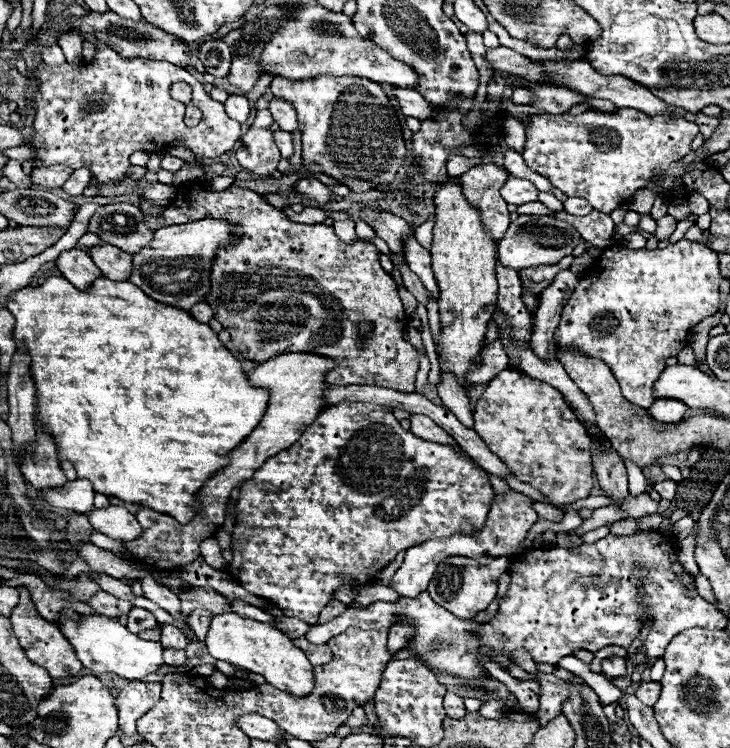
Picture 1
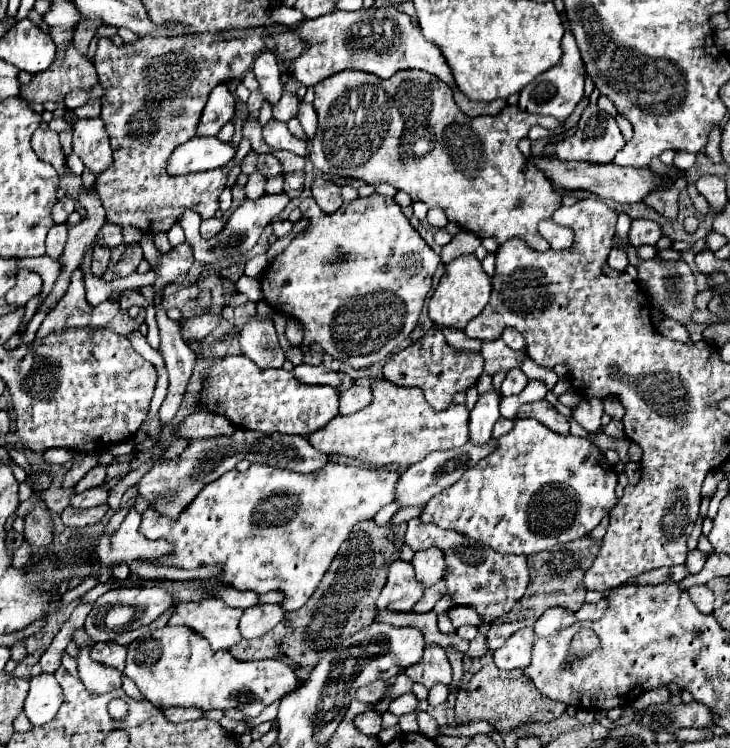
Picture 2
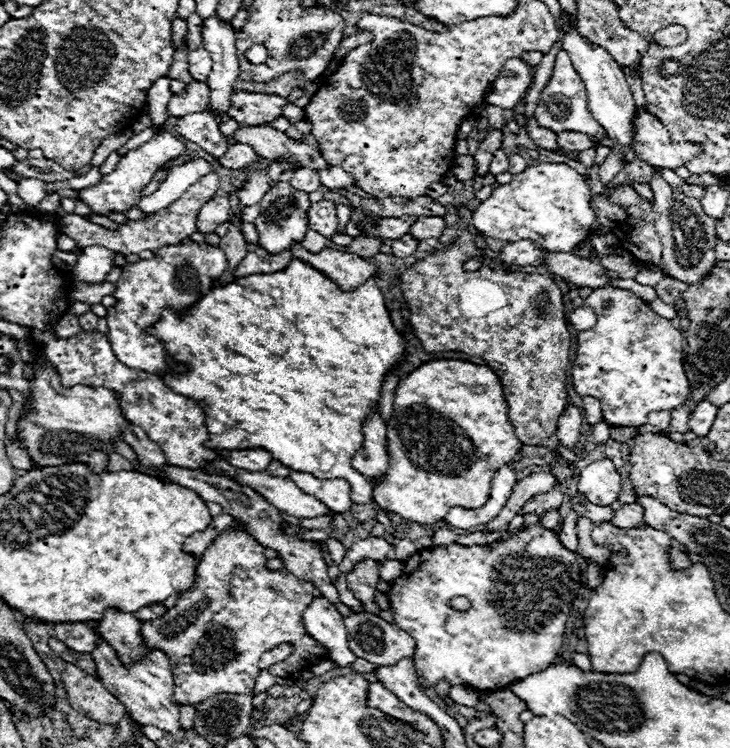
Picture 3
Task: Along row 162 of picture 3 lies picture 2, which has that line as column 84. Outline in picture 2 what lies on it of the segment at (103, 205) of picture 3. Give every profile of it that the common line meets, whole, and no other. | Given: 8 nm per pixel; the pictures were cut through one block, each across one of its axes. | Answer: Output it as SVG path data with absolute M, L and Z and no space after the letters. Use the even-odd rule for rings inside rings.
M78 118L74 122L74 152L84 160L84 166L100 174L112 164L110 138L102 118Z

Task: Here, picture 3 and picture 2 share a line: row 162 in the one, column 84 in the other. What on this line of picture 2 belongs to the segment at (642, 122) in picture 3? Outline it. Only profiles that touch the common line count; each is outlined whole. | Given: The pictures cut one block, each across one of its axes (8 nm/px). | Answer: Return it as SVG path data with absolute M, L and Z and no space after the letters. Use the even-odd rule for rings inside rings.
M90 646L78 648L78 672L86 690L92 694L106 694L122 688L122 672L94 662L90 658L90 650Z

